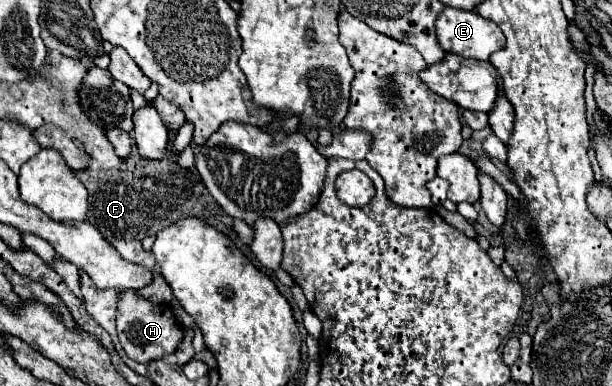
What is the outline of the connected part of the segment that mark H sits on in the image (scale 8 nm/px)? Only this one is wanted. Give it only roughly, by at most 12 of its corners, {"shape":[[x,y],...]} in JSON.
{"shape":[[119,297],[117,333],[139,363],[171,355],[183,329],[169,305]]}

